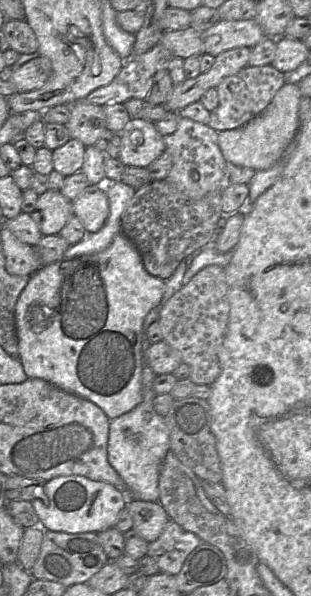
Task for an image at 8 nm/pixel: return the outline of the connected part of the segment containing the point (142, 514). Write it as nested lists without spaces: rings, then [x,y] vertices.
[[[128,498],[125,506],[132,519],[132,529],[148,543],[155,541],[165,528],[169,517],[158,501],[142,501]]]

